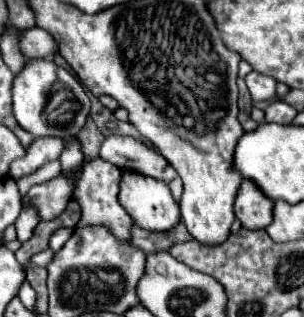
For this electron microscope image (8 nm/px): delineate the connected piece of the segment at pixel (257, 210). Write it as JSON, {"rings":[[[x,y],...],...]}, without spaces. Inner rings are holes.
{"rings":[[[243,181],[235,199],[235,217],[245,229],[265,229],[273,221],[273,201],[253,181]]]}

